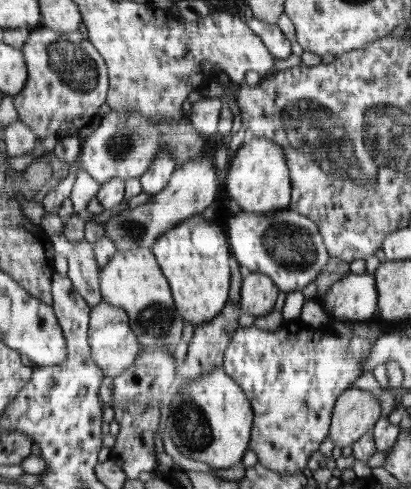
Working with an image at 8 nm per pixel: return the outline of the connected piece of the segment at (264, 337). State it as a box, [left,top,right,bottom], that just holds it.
[223,319,378,473]

